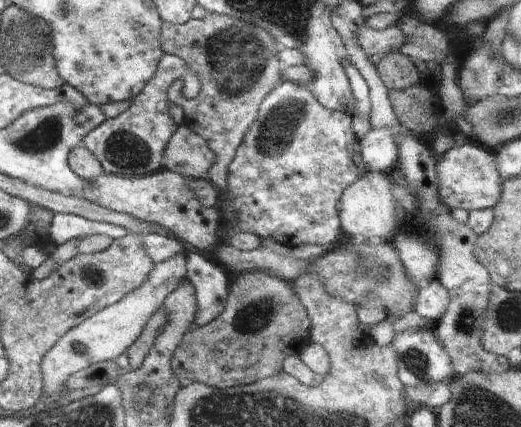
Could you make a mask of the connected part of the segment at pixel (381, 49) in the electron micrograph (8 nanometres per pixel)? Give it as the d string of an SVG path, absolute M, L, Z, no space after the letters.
M365 23L358 27L356 35L357 43L368 57L373 55L383 57L393 50L400 51L400 45L406 40L406 35L395 25L378 30Z

